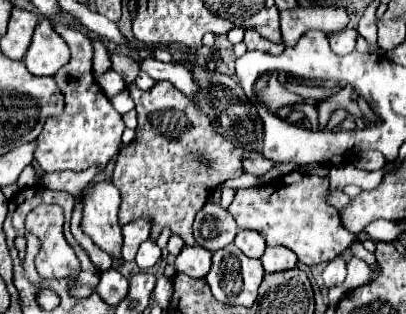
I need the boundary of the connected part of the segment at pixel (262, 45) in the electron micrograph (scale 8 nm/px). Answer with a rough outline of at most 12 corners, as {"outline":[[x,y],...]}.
{"outline":[[257,31],[245,33],[249,51],[279,55],[283,43],[271,43]]}

